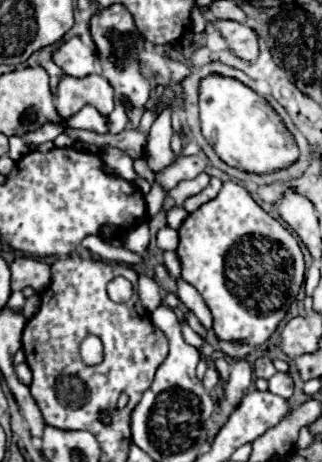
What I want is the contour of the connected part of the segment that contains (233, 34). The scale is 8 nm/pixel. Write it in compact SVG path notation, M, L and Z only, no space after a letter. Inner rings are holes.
M214 21L220 29L222 37L228 41L230 49L244 61L256 61L258 59L258 35L254 29L234 23L234 21Z

